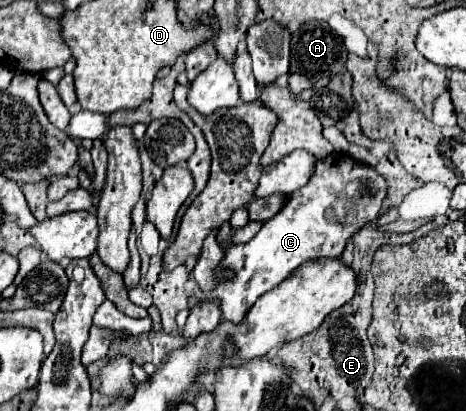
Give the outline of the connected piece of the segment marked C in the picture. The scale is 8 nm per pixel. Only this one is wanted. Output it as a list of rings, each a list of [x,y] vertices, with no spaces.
[[[344,152],[318,160],[308,184],[294,190],[280,212],[266,220],[250,242],[236,244],[226,250],[222,266],[232,268],[234,278],[218,284],[212,292],[196,288],[194,296],[198,300],[218,298],[224,320],[242,322],[246,310],[262,294],[284,282],[304,262],[338,258],[344,252],[346,242],[368,222],[378,218],[384,198],[386,178],[372,166],[362,164]]]

